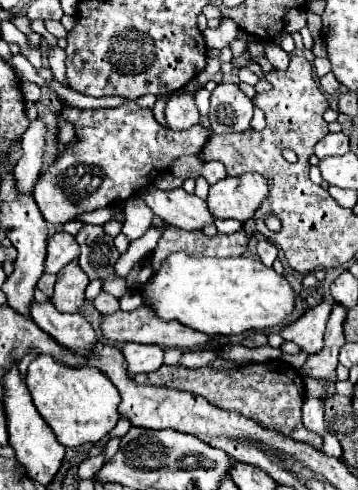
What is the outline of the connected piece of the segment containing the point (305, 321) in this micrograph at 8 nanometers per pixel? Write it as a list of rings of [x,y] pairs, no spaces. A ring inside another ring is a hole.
[[[322,302],[310,308],[300,320],[286,326],[280,334],[284,340],[298,344],[308,354],[318,354],[324,348],[324,328],[330,318],[332,304]]]

